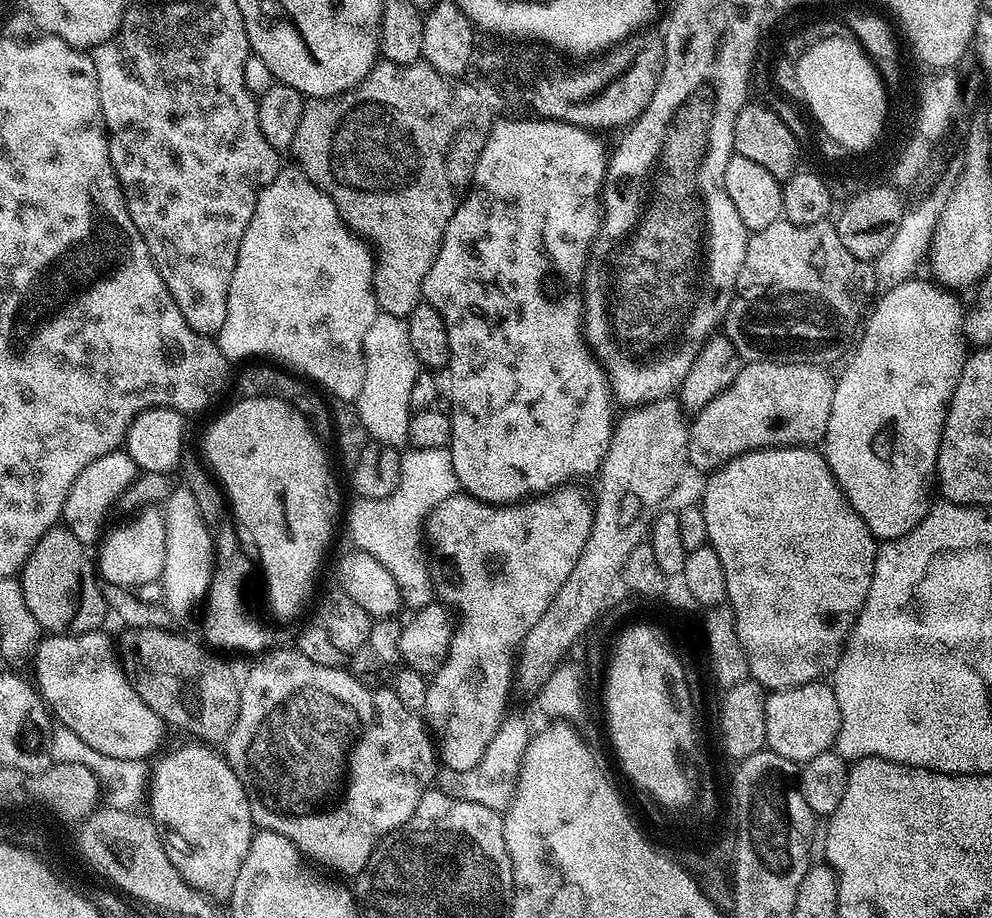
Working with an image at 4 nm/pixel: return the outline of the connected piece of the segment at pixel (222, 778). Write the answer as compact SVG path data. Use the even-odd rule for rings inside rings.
M188 742L192 744L184 744L181 748L176 748L173 752L168 752L156 765L151 765L150 768L150 796L152 792L152 812L150 811L150 818L155 822L156 828L160 831L160 838L164 841L165 848L168 849L168 857L170 862L174 862L174 866L178 870L178 874L182 874L182 878L196 888L203 892L205 896L211 898L213 901L221 902L227 901L231 897L234 890L234 882L238 882L238 870L242 866L242 862L246 858L246 854L252 845L252 838L254 835L254 825L252 822L252 804L248 800L249 791L244 787L244 783L239 780L234 774L234 770L228 765L227 759L223 755L220 756L215 747L209 746L204 742Z

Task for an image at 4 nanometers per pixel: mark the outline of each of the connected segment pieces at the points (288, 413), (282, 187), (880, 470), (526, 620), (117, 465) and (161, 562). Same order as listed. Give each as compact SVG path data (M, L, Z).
M240 398L237 401L233 408L226 409L209 426L204 436L202 456L207 467L218 477L227 503L234 509L235 523L248 531L256 547L273 614L280 620L288 620L299 614L304 599L312 592L320 559L332 540L332 527L340 512L340 492L336 489L328 456L324 453L325 445L312 433L306 418L289 401L274 398Z
M299 166L291 167L281 167L280 173L274 178L274 182L270 182L256 195L254 214L250 218L250 226L246 226L246 234L242 234L242 246L238 250L234 274L230 278L226 322L218 334L218 343L222 354L229 362L244 359L244 361L247 361L249 358L271 358L273 361L295 370L301 377L309 376L310 379L317 380L326 391L333 392L331 395L335 399L352 402L360 395L362 382L366 378L366 366L364 365L366 330L370 330L370 326L378 314L376 291L372 289L372 276L376 273L374 252L361 237L357 236L345 224L340 216L340 211L334 206L332 199L318 185L310 182L308 175Z
M920 279L891 285L885 291L888 293L884 297L881 295L867 313L866 323L859 333L860 341L859 336L855 341L856 353L847 357L848 365L840 380L838 376L835 381L830 422L822 441L822 455L838 486L880 542L902 538L926 518L930 507L928 487L934 484L948 404L966 359L965 305L960 305L955 291L931 279Z
M457 494L446 498L446 502L439 504L428 515L427 539L430 544L432 540L437 554L440 555L441 562L444 563L440 572L438 568L435 573L434 592L443 603L451 606L458 613L458 625L452 633L448 657L444 659L443 664L435 672L431 673L428 681L428 693L426 694L426 706L423 710L427 727L438 745L439 763L447 770L469 771L478 766L478 762L481 762L487 746L490 745L499 724L504 720L510 708L508 707L508 691L512 688L512 676L514 680L514 653L523 645L526 634L530 634L530 630L534 630L538 618L542 618L542 614L546 614L550 602L554 602L554 594L558 594L558 590L562 590L562 582L566 582L566 578L570 578L570 570L574 570L574 562L578 562L578 554L582 554L582 546L586 546L586 538L592 533L593 509L590 507L589 501L587 504L584 500L563 500L562 497L556 495L560 494L544 494L539 498L529 499L526 506L493 506L483 504L480 500L475 500L473 496Z
M117 450L110 454L102 454L78 478L74 478L74 486L70 486L70 494L64 503L64 515L62 517L63 527L78 538L78 542L85 546L95 545L101 539L105 531L104 519L108 516L108 511L118 504L123 493L132 484L138 475L138 469L134 458L126 450Z
M154 506L145 507L136 516L111 528L99 543L96 569L107 584L137 588L161 579L165 566L167 534L163 511Z

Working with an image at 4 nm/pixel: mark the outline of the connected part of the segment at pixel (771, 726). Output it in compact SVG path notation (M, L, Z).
M828 682L769 691L764 702L764 717L767 747L797 766L804 765L817 754L829 751L835 745L840 729L838 698Z

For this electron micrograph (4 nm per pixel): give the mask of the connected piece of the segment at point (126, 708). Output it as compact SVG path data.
M97 630L94 632L81 632L79 634L48 634L43 637L37 643L34 649L34 655L31 657L32 668L36 671L36 680L34 679L35 687L38 689L45 705L50 709L51 715L55 717L57 721L63 727L70 729L74 734L82 740L86 746L92 748L96 751L98 755L106 755L110 758L118 759L134 759L147 761L149 759L148 755L155 750L156 746L159 744L160 739L164 736L164 723L165 721L159 714L156 713L154 708L146 706L135 693L132 688L131 681L129 677L124 677L124 672L120 669L120 664L116 661L116 656L112 653L112 644L103 636L103 631Z

